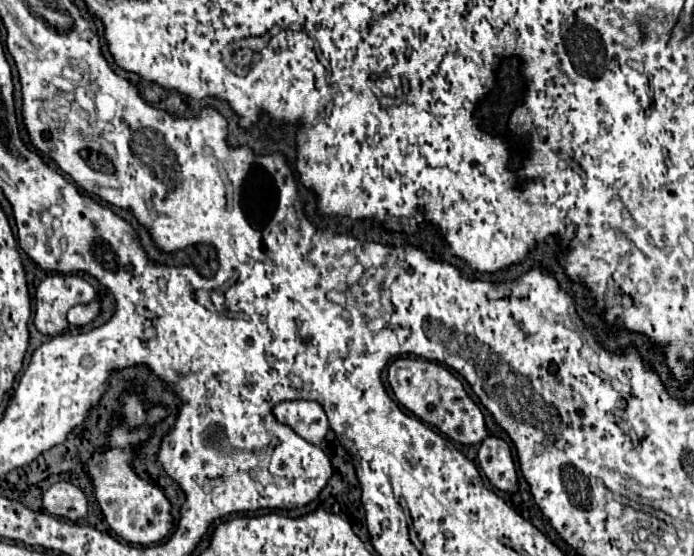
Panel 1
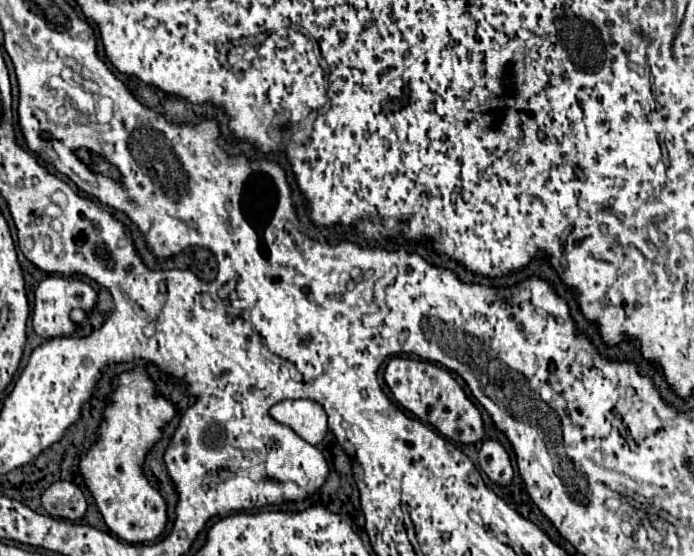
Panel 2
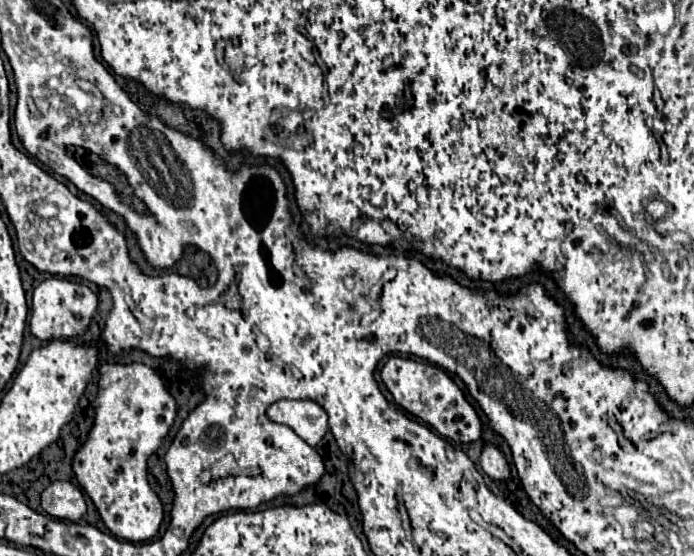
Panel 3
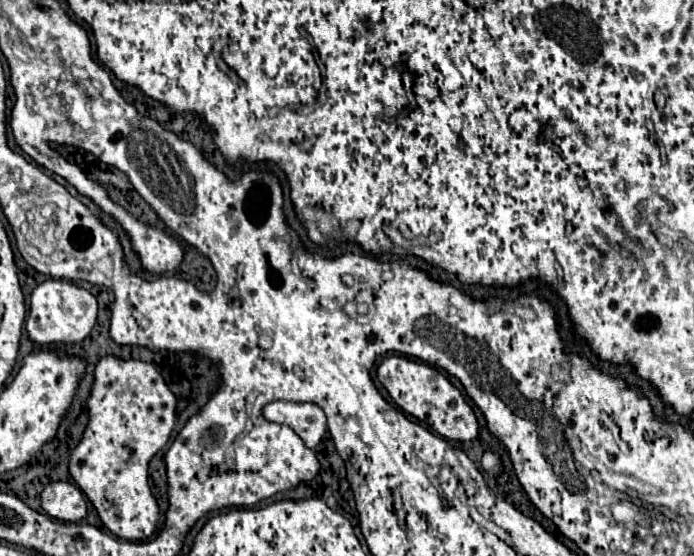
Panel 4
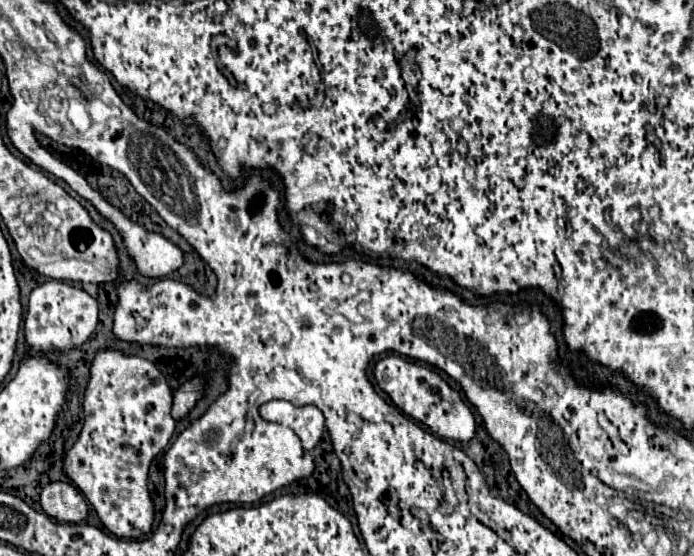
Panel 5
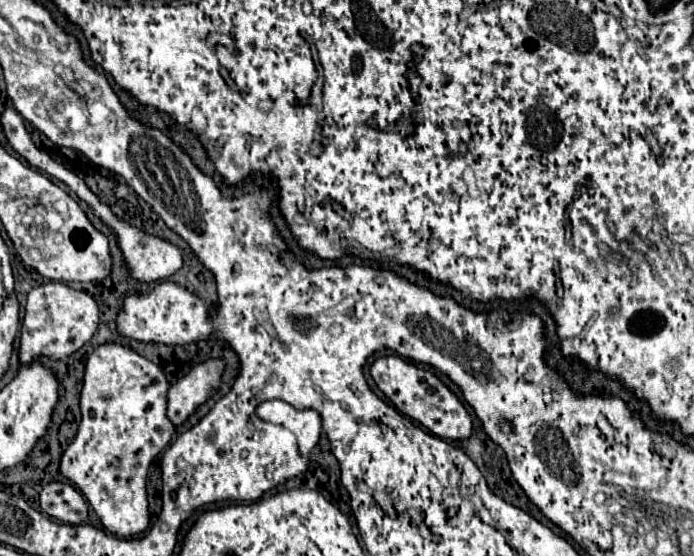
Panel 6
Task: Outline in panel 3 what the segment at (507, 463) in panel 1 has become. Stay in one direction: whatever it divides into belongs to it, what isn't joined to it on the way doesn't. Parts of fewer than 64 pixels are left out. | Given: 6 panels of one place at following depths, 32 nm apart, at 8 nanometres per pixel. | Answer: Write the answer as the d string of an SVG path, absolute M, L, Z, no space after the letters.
M494 444L484 446L484 452L480 456L480 466L494 480L504 480L510 474L504 454Z

